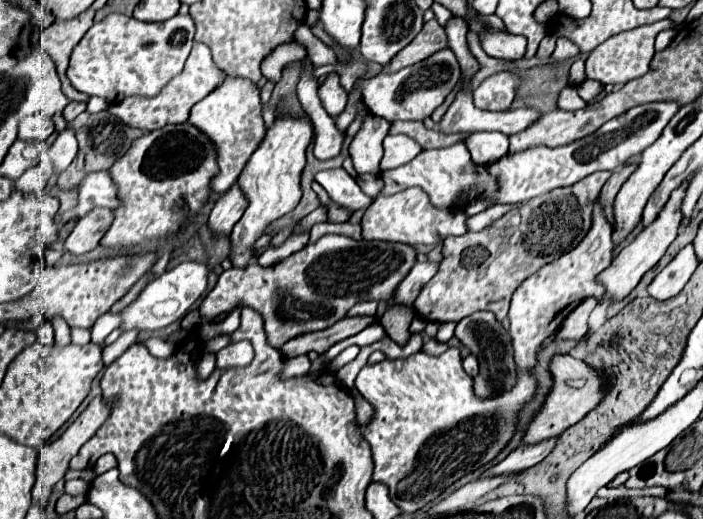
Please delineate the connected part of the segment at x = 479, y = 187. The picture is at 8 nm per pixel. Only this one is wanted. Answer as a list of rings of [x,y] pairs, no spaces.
[[[651,102],[651,104],[635,106],[625,114],[605,122],[595,134],[583,140],[559,148],[547,148],[547,146],[529,148],[525,152],[501,158],[489,166],[473,164],[469,150],[465,148],[463,142],[457,142],[441,150],[423,150],[405,166],[381,172],[383,178],[381,194],[391,196],[405,188],[419,186],[427,192],[431,204],[439,210],[465,210],[481,200],[489,200],[491,206],[519,204],[535,196],[547,194],[555,188],[571,186],[593,172],[617,170],[631,156],[637,156],[647,146],[651,146],[661,136],[663,128],[669,124],[675,112],[677,112],[675,102]]]

